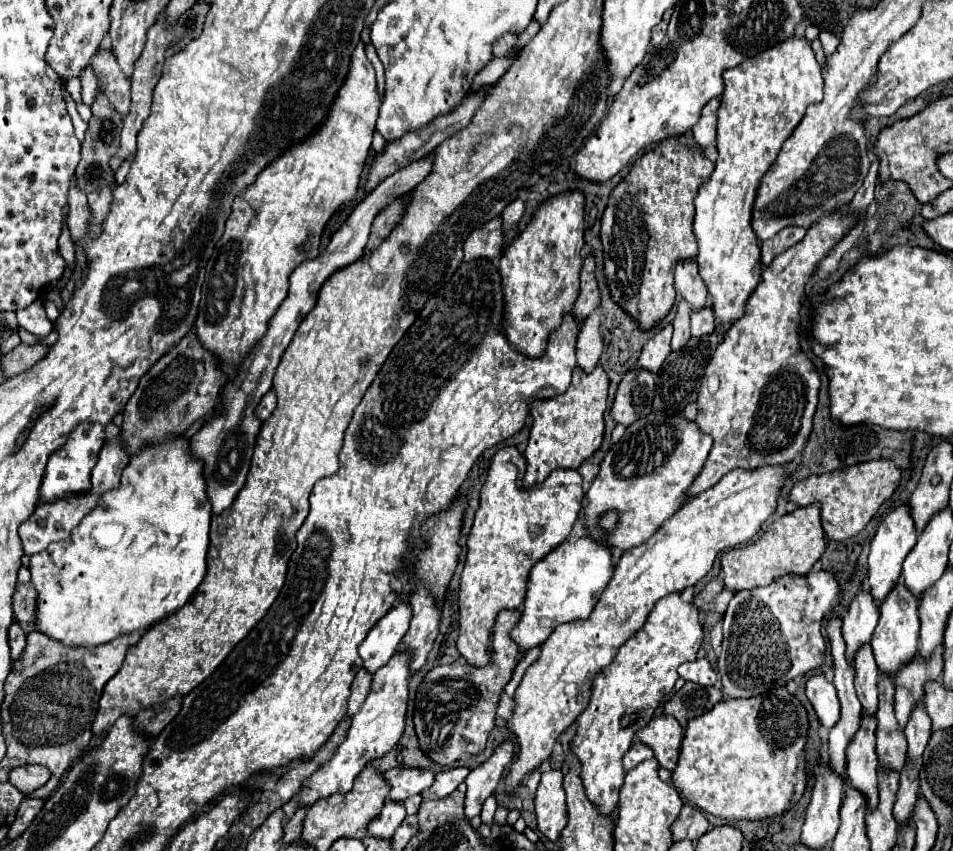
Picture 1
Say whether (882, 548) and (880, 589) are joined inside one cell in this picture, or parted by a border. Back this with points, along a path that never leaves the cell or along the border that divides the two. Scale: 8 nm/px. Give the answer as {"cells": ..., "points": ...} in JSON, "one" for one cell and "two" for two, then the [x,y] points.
{"cells":"one","points":[[894,554],[883,586]]}

